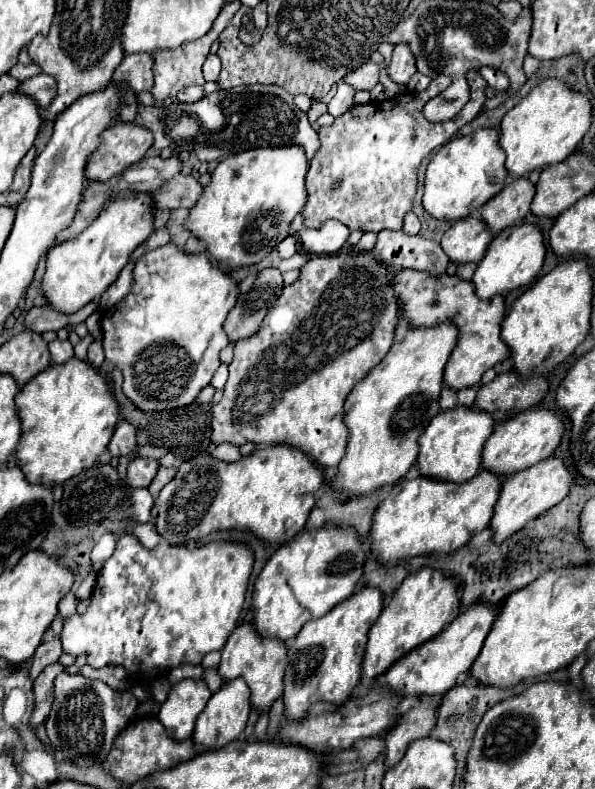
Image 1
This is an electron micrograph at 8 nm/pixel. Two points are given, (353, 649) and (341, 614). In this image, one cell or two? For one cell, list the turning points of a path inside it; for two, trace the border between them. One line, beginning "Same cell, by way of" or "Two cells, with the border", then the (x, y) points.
Same cell, by way of (350, 649), (331, 624)

